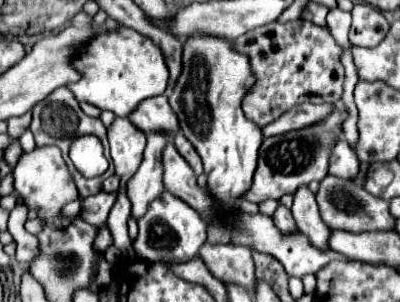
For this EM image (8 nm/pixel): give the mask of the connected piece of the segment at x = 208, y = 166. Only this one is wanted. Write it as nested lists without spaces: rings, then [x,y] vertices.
[[[192,35],[184,39],[182,73],[168,97],[184,137],[196,147],[208,175],[208,189],[226,211],[234,211],[238,199],[252,185],[262,129],[242,111],[242,99],[254,87],[256,77],[250,59],[238,53],[232,41],[212,35]]]

